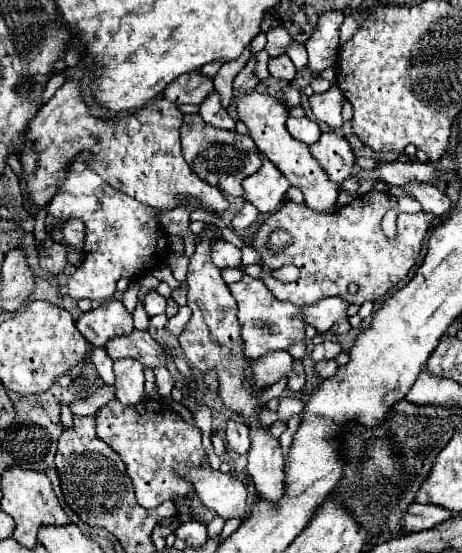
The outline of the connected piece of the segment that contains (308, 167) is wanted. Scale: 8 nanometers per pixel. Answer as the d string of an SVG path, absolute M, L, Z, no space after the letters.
M251 92L251 94L237 94L237 112L239 112L239 120L249 128L249 136L255 140L259 152L267 160L271 160L293 186L301 188L305 196L305 204L315 212L329 212L339 196L339 188L335 182L331 182L329 176L325 176L323 168L311 156L309 146L305 142L295 140L285 130L285 120L289 116L287 108L271 96Z

